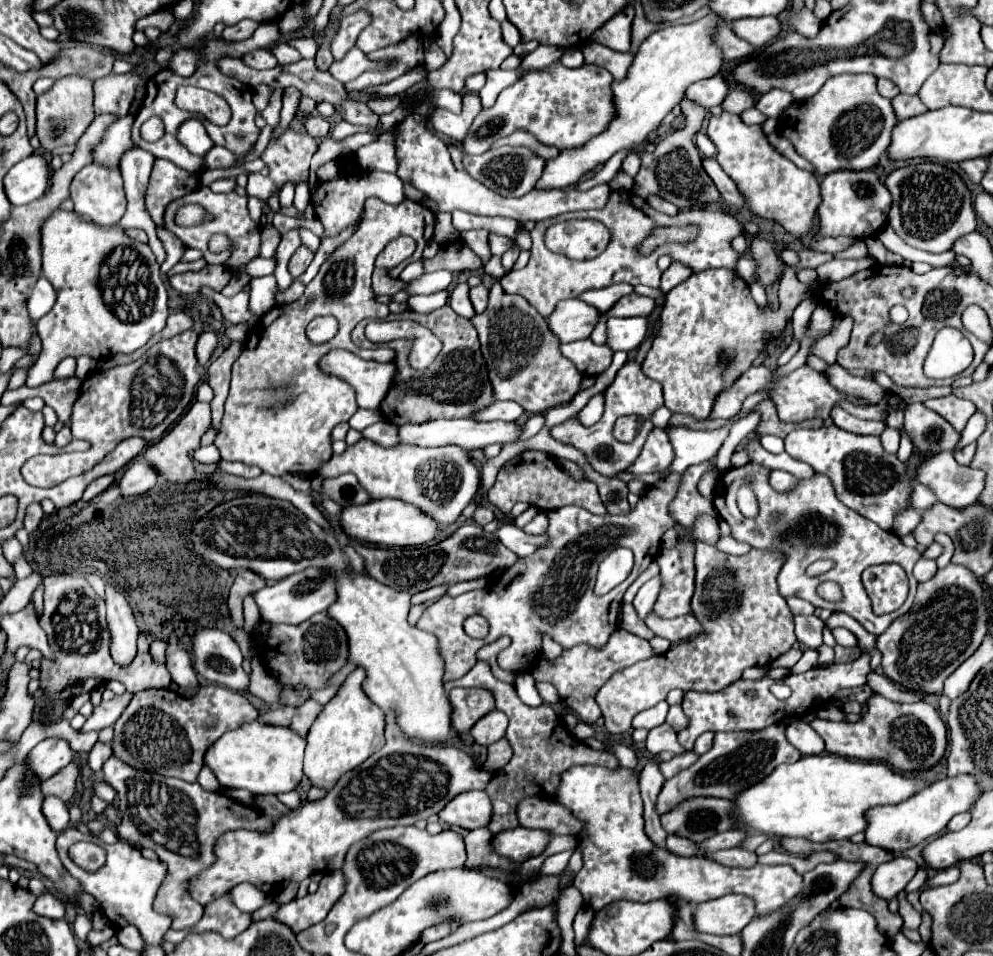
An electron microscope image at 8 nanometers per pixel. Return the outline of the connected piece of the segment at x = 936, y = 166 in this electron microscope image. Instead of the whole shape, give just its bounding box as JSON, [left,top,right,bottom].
[885,160,977,254]

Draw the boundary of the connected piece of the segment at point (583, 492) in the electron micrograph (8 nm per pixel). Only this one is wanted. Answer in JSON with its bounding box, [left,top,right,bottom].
[487,452,607,514]

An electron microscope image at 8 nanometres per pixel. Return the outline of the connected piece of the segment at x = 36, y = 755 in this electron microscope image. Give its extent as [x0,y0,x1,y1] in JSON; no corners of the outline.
[29,738,75,778]

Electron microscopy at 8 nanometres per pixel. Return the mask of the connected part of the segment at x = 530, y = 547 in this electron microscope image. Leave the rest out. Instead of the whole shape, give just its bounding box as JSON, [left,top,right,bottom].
[495,522,549,556]

